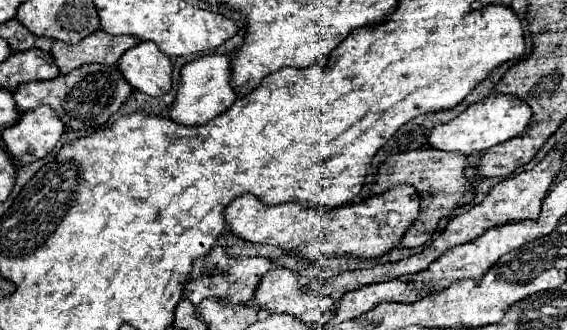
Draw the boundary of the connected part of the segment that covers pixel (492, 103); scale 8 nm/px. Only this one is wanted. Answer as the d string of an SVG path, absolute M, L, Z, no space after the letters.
M491 94L491 96L485 96L483 100L471 104L465 112L461 112L451 122L435 126L429 134L427 148L461 152L461 154L483 152L491 146L497 146L501 142L507 142L507 140L523 134L529 118L531 118L531 108L523 100L519 100L515 96L505 96L505 94Z

